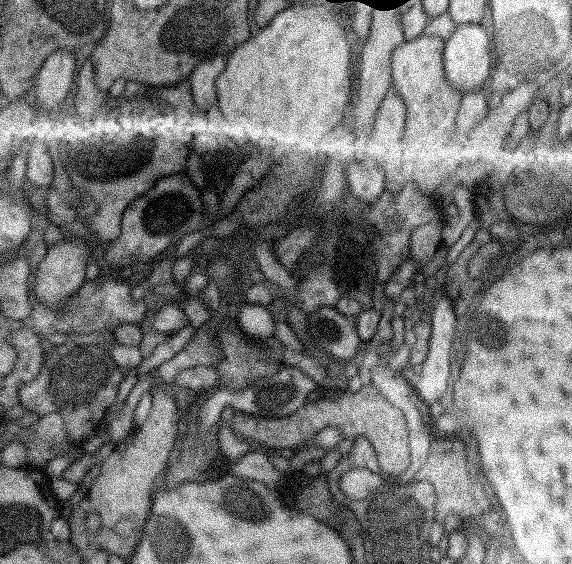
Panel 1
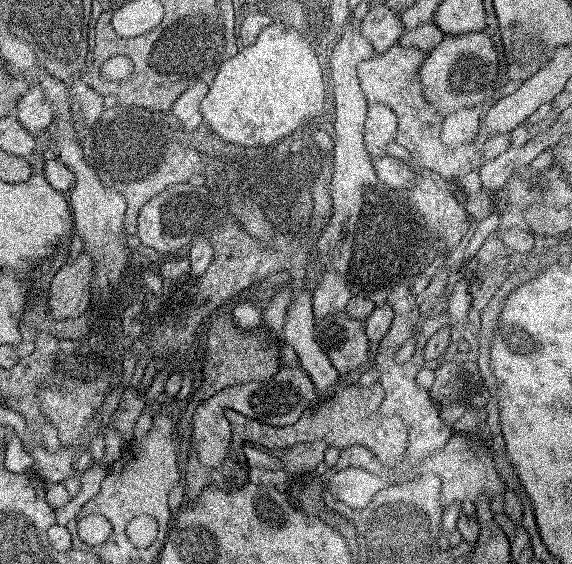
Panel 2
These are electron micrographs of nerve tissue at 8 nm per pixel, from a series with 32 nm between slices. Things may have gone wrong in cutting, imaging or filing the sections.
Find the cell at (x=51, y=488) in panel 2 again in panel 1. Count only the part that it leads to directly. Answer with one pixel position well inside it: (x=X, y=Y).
(x=63, y=491)

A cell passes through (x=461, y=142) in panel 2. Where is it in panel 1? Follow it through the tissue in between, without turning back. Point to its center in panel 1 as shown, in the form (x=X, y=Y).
(x=473, y=108)

